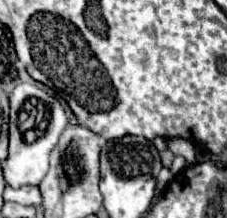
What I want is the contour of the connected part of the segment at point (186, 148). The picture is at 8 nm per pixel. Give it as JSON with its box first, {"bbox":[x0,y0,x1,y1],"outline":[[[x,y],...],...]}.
{"bbox":[168,139,196,167],"outline":[[[170,139],[168,141],[168,149],[174,153],[174,155],[180,155],[186,159],[186,167],[194,165],[196,163],[196,153],[194,153],[194,145],[188,141],[188,139]]]}

